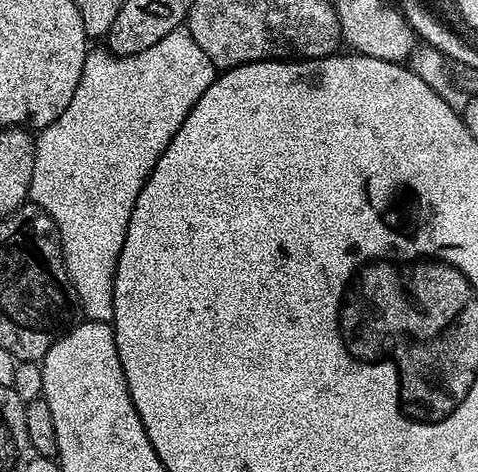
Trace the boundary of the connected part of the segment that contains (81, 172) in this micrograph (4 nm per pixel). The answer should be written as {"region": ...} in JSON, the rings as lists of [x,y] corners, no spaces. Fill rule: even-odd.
{"region":[[[186,28],[168,32],[168,36],[164,36],[164,40],[159,40],[157,44],[152,44],[152,48],[148,48],[144,52],[136,52],[132,56],[119,58],[118,55],[110,53],[109,49],[101,49],[91,49],[87,53],[84,60],[84,72],[80,72],[80,84],[76,84],[76,92],[73,94],[68,108],[64,108],[64,112],[60,112],[60,116],[56,116],[54,126],[56,131],[58,130],[58,150],[50,150],[51,131],[49,129],[37,131],[34,140],[36,164],[32,168],[29,201],[33,205],[39,206],[48,216],[52,216],[52,220],[56,224],[58,239],[62,245],[62,255],[66,261],[66,271],[76,288],[81,313],[92,322],[113,323],[116,264],[120,260],[120,248],[124,248],[124,236],[128,236],[128,220],[132,220],[132,208],[136,208],[136,196],[140,196],[140,188],[144,188],[148,176],[156,168],[156,160],[160,160],[160,156],[164,152],[164,148],[168,148],[172,136],[176,136],[176,132],[180,132],[180,124],[184,124],[184,120],[188,116],[188,112],[192,112],[196,100],[200,100],[200,96],[204,96],[204,92],[208,92],[208,88],[214,83],[216,67],[212,64],[212,60],[208,60],[208,56],[204,56],[204,48],[200,48],[200,44],[196,44],[196,40]],[[94,130],[98,130],[98,146],[94,142],[82,142],[79,146],[70,142],[70,138],[74,137],[90,138],[93,136]]]}

